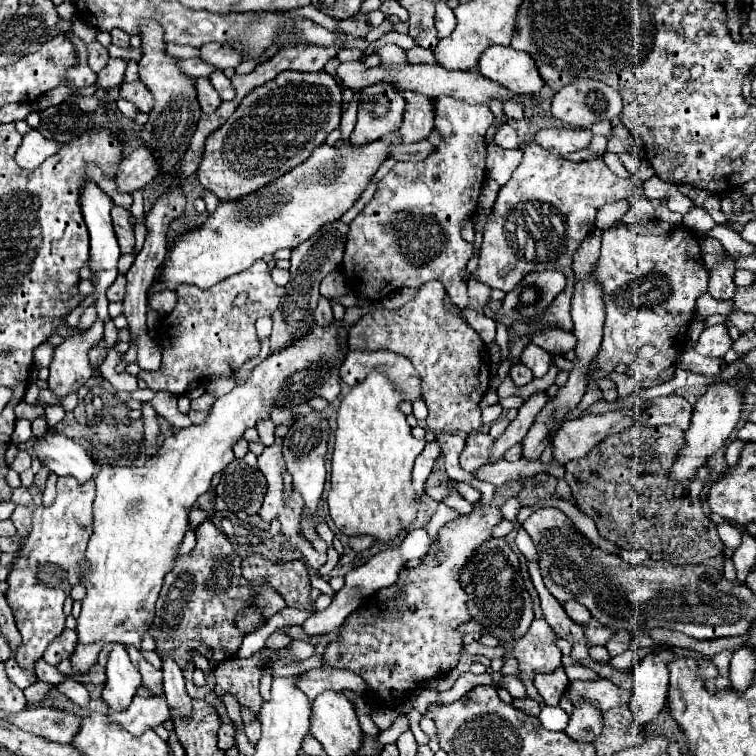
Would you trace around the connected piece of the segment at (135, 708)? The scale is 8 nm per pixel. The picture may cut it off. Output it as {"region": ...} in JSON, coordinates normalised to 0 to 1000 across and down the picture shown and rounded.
{"region":[[[179,921],[171,937],[160,942],[142,934],[142,947],[144,952],[152,952],[155,958],[160,958],[176,974],[184,974],[192,963],[216,958],[224,950],[224,934],[218,921],[200,921],[200,923]]]}

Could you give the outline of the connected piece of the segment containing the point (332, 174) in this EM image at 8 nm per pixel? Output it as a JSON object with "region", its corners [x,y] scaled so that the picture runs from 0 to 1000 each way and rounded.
{"region":[[[528,175],[483,193],[454,190],[438,196],[427,190],[425,196],[417,196],[403,217],[388,222],[388,228],[380,228],[366,241],[353,243],[345,254],[335,254],[311,267],[292,267],[266,302],[231,317],[224,333],[226,344],[210,365],[213,381],[231,384],[239,373],[279,381],[287,373],[327,357],[351,336],[364,336],[372,328],[393,328],[414,312],[419,302],[451,288],[470,270],[491,233],[512,209],[517,188],[528,188]]]}

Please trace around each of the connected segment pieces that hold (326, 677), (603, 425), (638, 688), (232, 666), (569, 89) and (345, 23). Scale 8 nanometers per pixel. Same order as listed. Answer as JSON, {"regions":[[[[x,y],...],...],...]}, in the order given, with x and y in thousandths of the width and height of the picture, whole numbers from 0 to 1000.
{"regions":[[[[419,884],[419,886],[406,886],[398,899],[393,899],[393,910],[398,910],[409,926],[414,926],[419,918],[427,913],[467,913],[472,921],[483,921],[488,915],[485,902],[456,884]]],[[[811,542],[792,550],[774,548],[763,556],[750,556],[731,577],[731,603],[737,603],[742,614],[750,614],[753,608],[774,603],[806,574],[835,566],[835,561],[840,561],[840,553],[829,550],[824,542]]],[[[888,862],[853,868],[837,886],[837,923],[835,942],[848,963],[858,963],[880,934],[880,910],[885,907],[885,889],[880,878],[890,873]]],[[[343,865],[327,870],[327,873],[298,873],[284,884],[287,907],[284,915],[292,923],[295,915],[306,915],[319,934],[332,937],[340,942],[345,934],[345,918],[343,918],[343,894],[348,886],[348,876]]],[[[758,106],[729,130],[729,151],[763,169],[808,159],[821,151],[821,140],[821,124],[792,106]]],[[[501,13],[488,16],[488,19],[472,19],[472,21],[462,24],[462,26],[451,26],[451,29],[448,29],[448,37],[451,37],[451,42],[456,42],[456,45],[467,45],[467,48],[483,50],[483,45],[485,45],[491,37],[501,34],[501,32],[507,29],[507,24],[509,24],[509,21],[507,21],[507,16],[501,16]]]]}

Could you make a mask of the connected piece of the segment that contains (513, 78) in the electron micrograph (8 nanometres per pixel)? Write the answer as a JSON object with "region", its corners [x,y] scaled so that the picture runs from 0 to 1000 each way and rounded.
{"region":[[[647,61],[636,77],[634,77],[634,95],[647,103],[647,106],[655,106],[660,111],[665,111],[671,119],[676,119],[679,124],[708,124],[716,119],[716,114],[721,111],[710,87],[708,87],[708,79],[702,77],[702,71],[697,69],[689,69],[689,66],[679,66],[676,61]]]}

